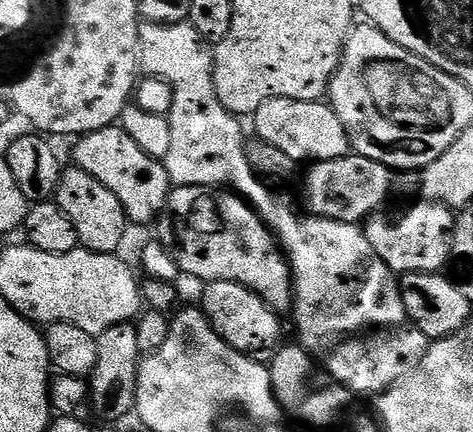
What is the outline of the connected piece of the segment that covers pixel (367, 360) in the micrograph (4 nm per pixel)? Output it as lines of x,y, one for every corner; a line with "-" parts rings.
187,22
183,24
149,24
141,23
140,26
140,72
144,76
153,76
159,80
165,80
172,87
172,105
168,111
168,125
170,126
170,154
166,154
164,159
164,169
168,171
168,179
173,185
181,188
210,188
213,190
227,190
240,197
245,204
249,204
256,215
260,217
260,221
268,226
268,231
276,237
279,247
288,258
288,264
292,268
292,306
291,315
296,315
296,336
299,347
303,348
313,361
323,371
327,372
333,380
337,380
340,385
347,388
353,394
361,392
364,396
375,398
381,393
396,387
397,384
407,381
409,377
415,373
416,368
422,362
422,358
428,353
429,339
422,334
422,330
418,330
416,325
412,323
412,319
406,314
406,306
402,302
402,294
400,293
400,282
397,273
391,272
386,266
386,262
382,262
382,258
378,258
378,254
374,254
374,246
370,246
370,242
364,236
363,227
347,224
346,222
338,222
337,220
326,220
321,216
311,214
303,214
292,212
292,208
284,200
279,200
275,196
273,189
269,187
265,181
253,172
248,165
248,154
246,151
246,135
244,136
244,128
239,119
226,110
226,106
222,106
222,102
218,102
218,94
214,90
214,59
213,49
210,47
209,41
202,38
202,34
198,34
198,30
194,30
194,26

